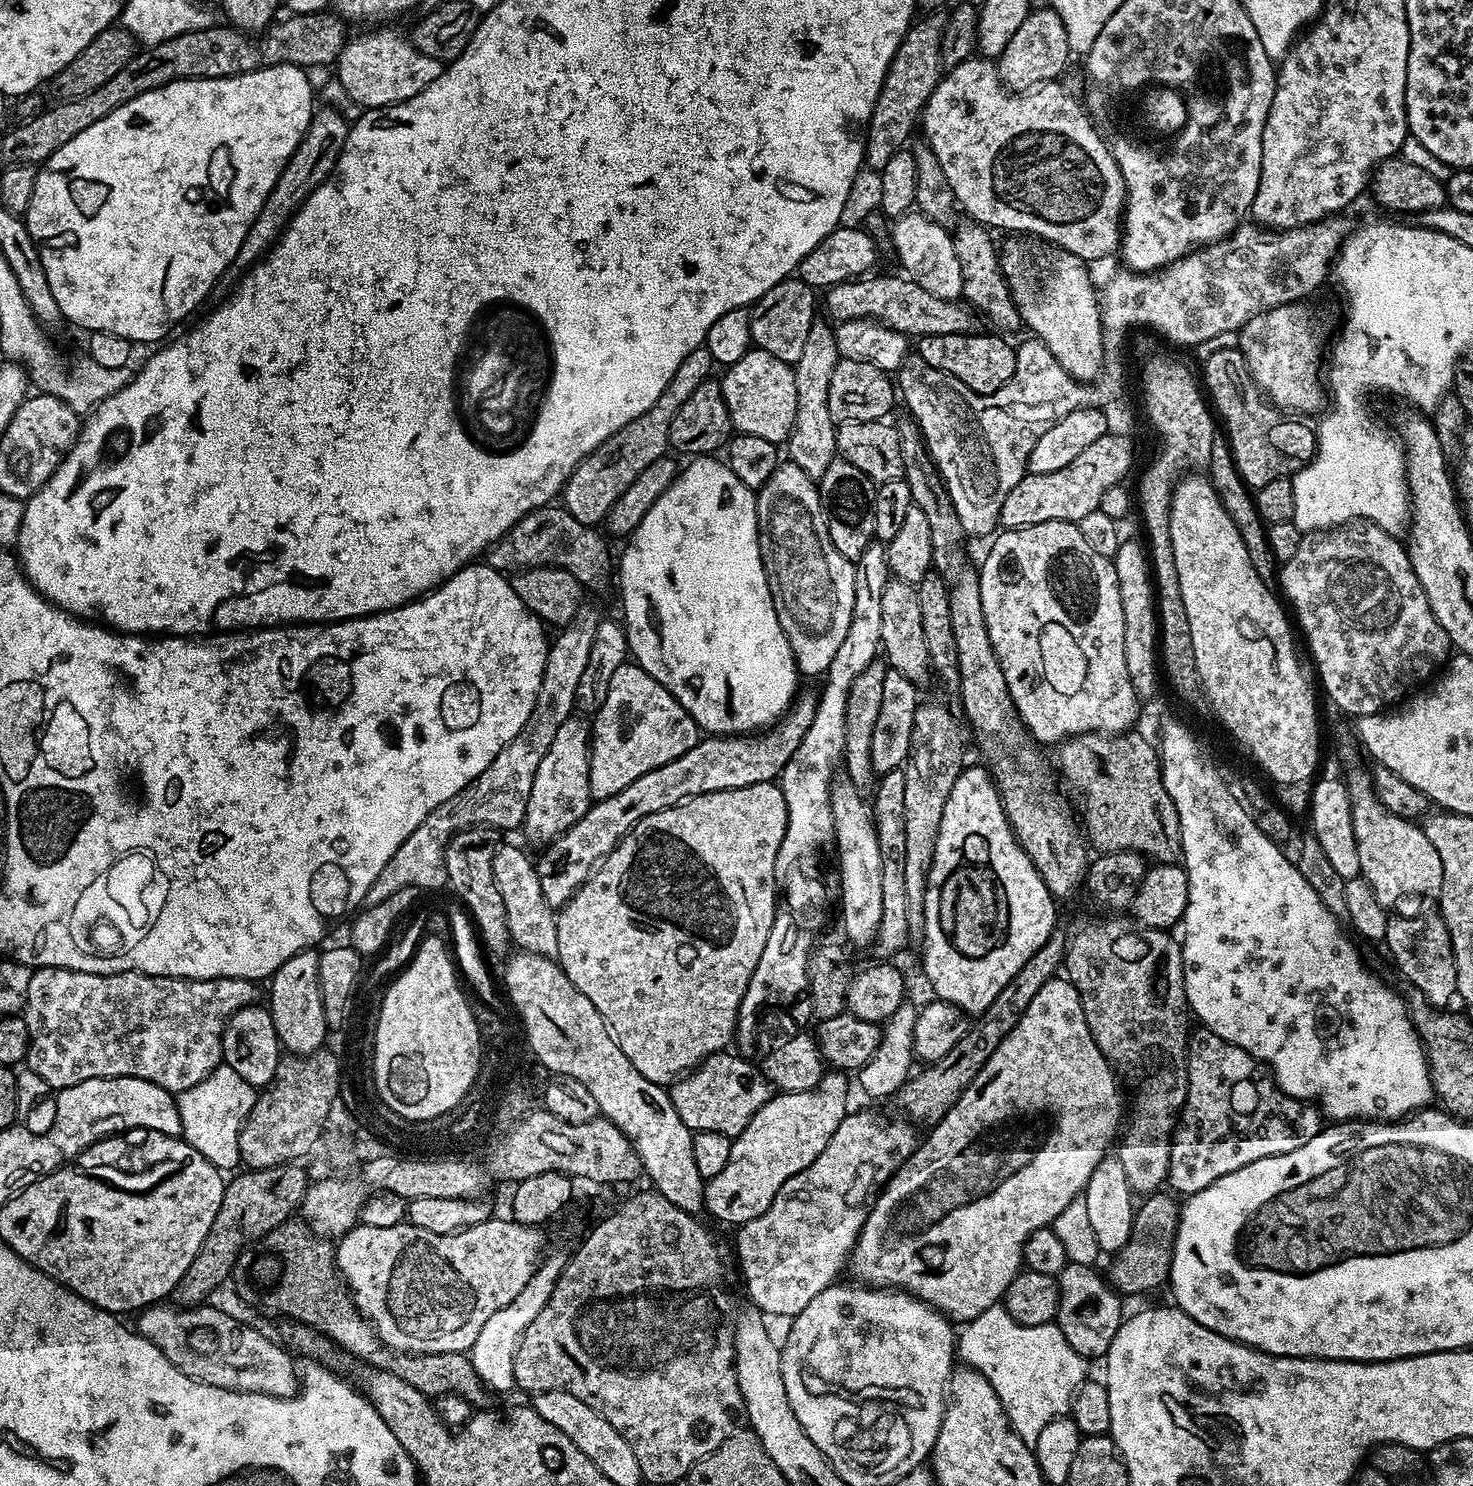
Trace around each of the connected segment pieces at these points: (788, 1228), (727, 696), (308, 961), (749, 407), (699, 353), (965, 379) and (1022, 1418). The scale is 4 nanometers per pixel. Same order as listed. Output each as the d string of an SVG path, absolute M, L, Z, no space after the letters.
M849 1111L838 1130L834 1130L834 1138L830 1138L826 1150L822 1150L822 1154L818 1154L806 1170L782 1182L782 1190L778 1190L778 1194L774 1194L774 1202L770 1202L770 1210L735 1229L736 1256L740 1259L744 1288L752 1299L749 1301L761 1312L769 1317L794 1318L806 1310L806 1306L810 1306L810 1301L818 1298L822 1290L837 1283L839 1276L836 1275L845 1271L852 1247L860 1237L870 1201L912 1157L912 1151L917 1146L917 1129L911 1123L900 1120L880 1121L872 1112Z
M705 454L689 459L688 465L681 467L676 474L676 480L646 510L646 518L638 522L638 526L627 537L624 553L618 556L618 572L620 568L620 600L624 603L622 623L628 634L628 651L631 659L639 664L650 678L654 678L684 707L694 718L694 722L705 733L717 736L738 736L741 734L756 734L776 723L789 708L798 695L796 676L798 669L792 653L790 642L778 622L778 614L774 610L774 602L770 594L770 586L766 578L764 563L760 557L760 531L756 517L756 497L753 489L748 488L732 473L723 459L712 454Z
M315 947L304 948L286 962L282 962L282 966L278 966L278 970L270 977L270 983L267 985L269 988L266 1007L272 1013L274 1030L280 1039L280 1047L285 1053L294 1056L309 1056L314 1052L321 1051L325 1047L324 1039L330 1035L326 1012L322 1010L322 990L318 982L319 961L320 952Z
M749 347L748 353L738 362L727 365L724 380L719 381L730 422L737 433L754 434L766 438L766 442L780 446L785 443L794 426L794 414L798 414L798 386L794 386L793 365L766 354L766 350Z
M707 346L690 350L690 354L682 358L678 370L674 370L674 378L670 378L658 402L654 402L654 406L650 406L646 414L622 426L622 430L618 430L606 442L602 442L598 450L591 452L574 469L568 481L564 483L562 504L570 514L574 514L574 518L578 518L578 522L599 525L608 517L610 506L614 506L614 502L618 502L618 498L626 494L630 482L634 482L634 478L638 478L638 474L642 474L642 470L646 470L650 462L666 455L670 448L668 439L670 422L674 422L674 414L682 410L686 398L690 398L690 394L694 394L694 390L698 390L702 382L710 379L713 375L712 368L714 369L714 361Z
M971 332L962 334L934 334L933 336L919 337L918 355L934 370L942 370L958 382L962 382L970 390L974 390L980 396L988 396L996 392L1014 374L1016 365L1016 348L1008 345L1003 335L980 336Z
M1002 1304L990 1307L961 1327L957 1355L967 1367L980 1372L990 1382L1012 1428L1031 1448L1036 1446L1043 1427L1069 1413L1072 1399L1087 1381L1090 1367L1087 1359L1070 1347L1054 1322L1022 1326Z

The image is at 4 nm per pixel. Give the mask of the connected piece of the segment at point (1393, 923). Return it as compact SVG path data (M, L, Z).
M1439 914L1410 918L1395 915L1388 919L1384 944L1388 946L1399 975L1413 983L1419 992L1426 994L1435 1008L1448 1008L1456 996L1456 967L1446 922Z

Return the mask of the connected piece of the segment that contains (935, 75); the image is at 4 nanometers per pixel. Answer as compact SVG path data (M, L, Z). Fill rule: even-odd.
M943 11L921 15L898 46L868 123L864 163L869 169L884 168L886 162L890 162L890 158L894 158L894 154L898 154L909 143L908 135L912 132L912 126L915 122L917 125L918 117L924 111L924 103L930 98L930 94L934 94L942 79L940 51L944 45L944 27L947 24L948 17Z

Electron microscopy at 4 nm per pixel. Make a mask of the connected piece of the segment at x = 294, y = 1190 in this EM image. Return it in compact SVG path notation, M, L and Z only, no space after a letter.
M299 1163L279 1164L269 1168L253 1168L241 1171L241 1176L229 1179L224 1185L222 1206L218 1214L214 1214L214 1222L210 1222L210 1230L206 1238L202 1238L202 1246L198 1246L198 1254L194 1254L194 1262L182 1274L177 1282L171 1299L181 1308L194 1308L205 1303L204 1300L220 1283L227 1281L232 1275L240 1253L249 1244L265 1236L270 1230L282 1226L293 1219L294 1213L304 1201L304 1195L310 1183L310 1177L300 1169Z

